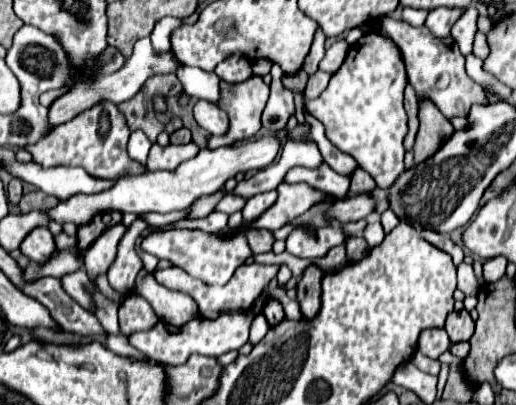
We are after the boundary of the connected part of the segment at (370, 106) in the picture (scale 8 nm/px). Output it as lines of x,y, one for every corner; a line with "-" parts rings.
367,32
363,38
350,47
347,57
332,76
329,86
315,100
307,100
303,112
315,116
325,126
325,136
335,144
341,152
347,152
355,158
355,162
371,174
377,182
379,190
385,190
399,172
403,172
403,138
407,134
407,114
403,108
403,90
405,90
405,64
399,58
399,48
391,38
383,38
377,32

